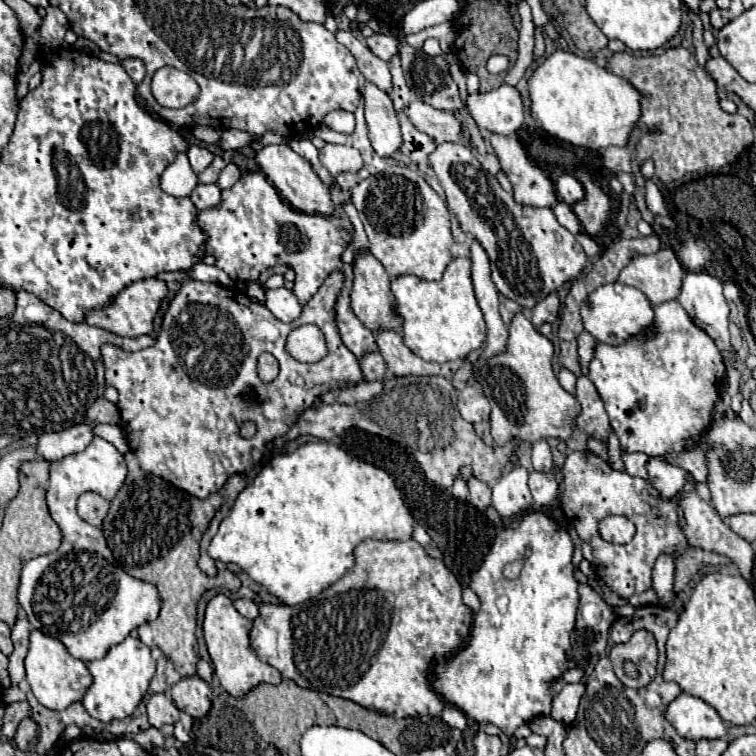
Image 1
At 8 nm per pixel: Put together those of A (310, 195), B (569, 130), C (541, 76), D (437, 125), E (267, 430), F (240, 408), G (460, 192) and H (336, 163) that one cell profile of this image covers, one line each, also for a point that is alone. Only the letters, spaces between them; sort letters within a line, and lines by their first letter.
A
B C
D
E F
G
H

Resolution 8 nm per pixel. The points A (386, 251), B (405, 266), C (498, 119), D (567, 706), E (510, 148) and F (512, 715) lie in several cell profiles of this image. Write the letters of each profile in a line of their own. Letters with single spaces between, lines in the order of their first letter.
A B
C
D
E
F

